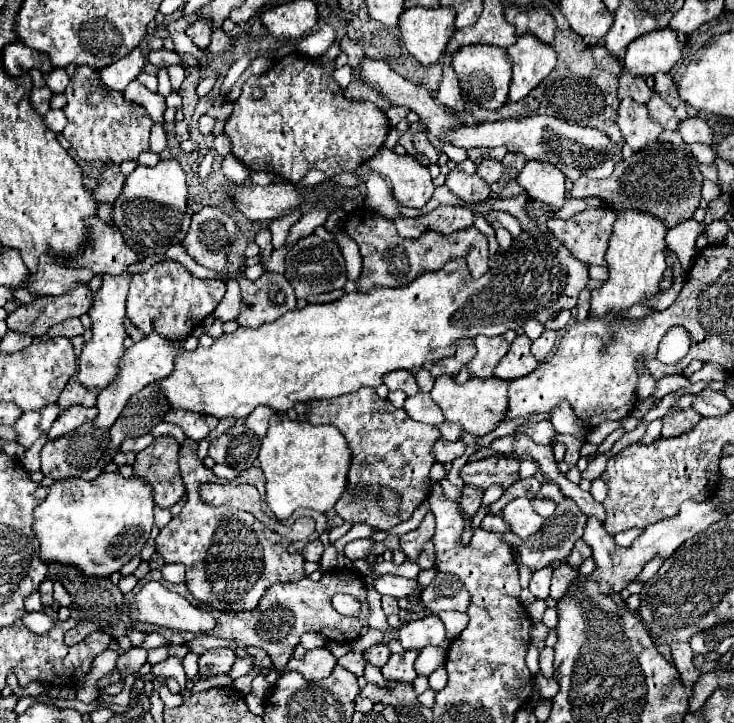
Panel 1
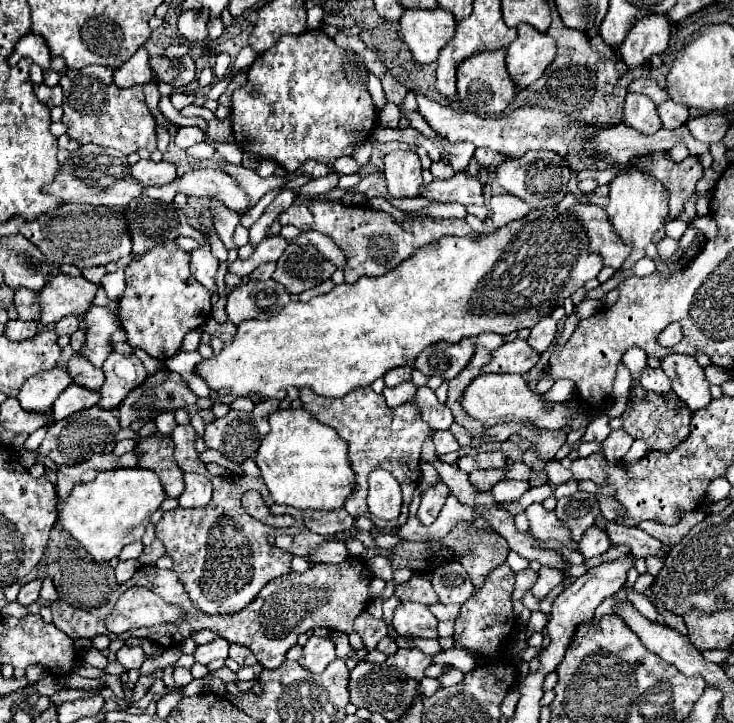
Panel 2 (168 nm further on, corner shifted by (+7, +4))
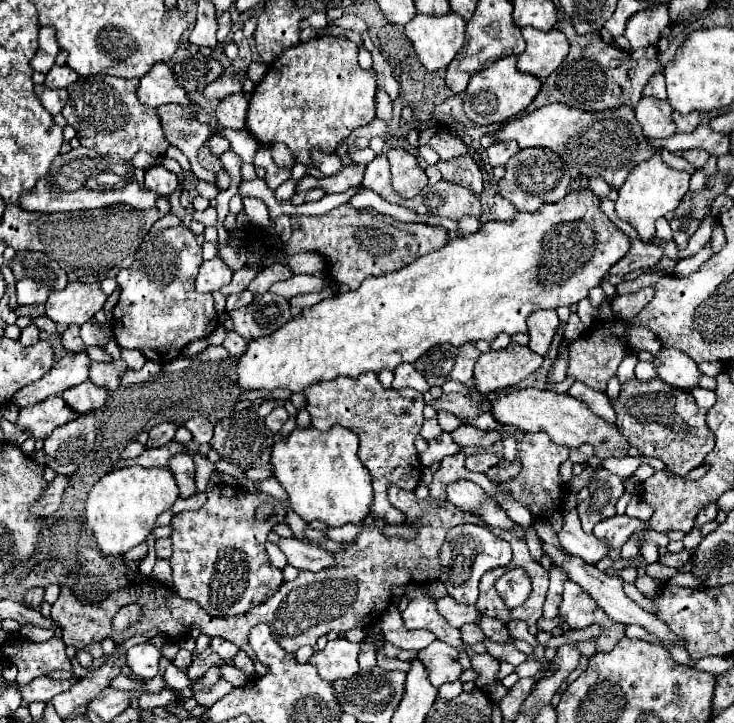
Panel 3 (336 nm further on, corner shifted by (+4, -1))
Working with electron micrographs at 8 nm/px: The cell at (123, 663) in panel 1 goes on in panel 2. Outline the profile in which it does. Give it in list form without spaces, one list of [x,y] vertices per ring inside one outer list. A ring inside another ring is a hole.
[[[123,646],[119,652],[117,652],[117,660],[127,668],[127,670],[133,670],[133,668],[141,668],[143,660],[145,660],[145,652],[141,646]]]

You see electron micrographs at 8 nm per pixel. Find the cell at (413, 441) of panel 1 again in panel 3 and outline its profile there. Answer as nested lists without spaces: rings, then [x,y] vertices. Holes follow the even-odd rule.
[[[362,373],[358,379],[338,377],[332,381],[314,383],[304,391],[304,395],[308,403],[306,409],[316,429],[326,431],[338,423],[358,435],[358,457],[370,471],[374,485],[374,503],[370,515],[390,525],[404,523],[404,513],[394,507],[388,507],[386,489],[388,485],[398,485],[400,489],[414,491],[420,483],[422,463],[414,441],[420,435],[420,427],[424,423],[422,393],[416,393],[414,389],[382,389],[376,373]]]

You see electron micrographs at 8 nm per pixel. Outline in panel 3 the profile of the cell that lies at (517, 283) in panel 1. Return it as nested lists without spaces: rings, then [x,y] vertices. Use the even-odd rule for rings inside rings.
[[[586,189],[584,193],[576,195],[574,191],[568,193],[564,197],[564,201],[560,203],[552,203],[552,205],[544,205],[538,213],[516,213],[516,217],[510,223],[502,223],[502,221],[488,221],[484,223],[476,233],[468,235],[468,237],[458,237],[448,241],[442,249],[422,255],[416,261],[412,261],[410,265],[402,267],[400,271],[394,273],[386,273],[380,277],[368,277],[362,287],[358,287],[356,291],[348,291],[348,293],[340,293],[334,295],[330,299],[322,299],[320,303],[316,303],[314,307],[302,309],[302,313],[298,317],[292,317],[286,325],[282,325],[276,333],[260,337],[260,339],[252,339],[248,343],[246,353],[238,359],[236,363],[236,373],[238,373],[238,385],[242,389],[264,389],[264,391],[272,391],[272,389],[288,389],[292,393],[300,393],[304,391],[308,385],[314,385],[316,381],[332,381],[336,377],[352,377],[356,379],[360,373],[366,371],[374,371],[380,373],[382,369],[390,369],[394,371],[398,365],[402,363],[414,363],[418,357],[422,357],[428,349],[442,345],[442,343],[450,343],[450,345],[464,345],[468,341],[478,341],[478,339],[486,339],[486,341],[494,341],[494,337],[498,333],[508,333],[508,335],[516,335],[516,333],[526,333],[526,317],[538,309],[556,309],[560,305],[574,305],[580,299],[584,299],[588,295],[588,291],[592,287],[596,287],[608,273],[608,269],[626,255],[628,247],[630,247],[630,239],[628,235],[624,235],[620,229],[616,229],[616,225],[600,211],[598,207],[598,199],[590,189]]]

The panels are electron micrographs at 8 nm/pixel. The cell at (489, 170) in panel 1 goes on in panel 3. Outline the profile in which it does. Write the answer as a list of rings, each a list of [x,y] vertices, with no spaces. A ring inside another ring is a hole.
[[[504,141],[504,143],[494,143],[486,149],[488,161],[492,167],[504,167],[512,155],[518,153],[518,145],[514,141]]]

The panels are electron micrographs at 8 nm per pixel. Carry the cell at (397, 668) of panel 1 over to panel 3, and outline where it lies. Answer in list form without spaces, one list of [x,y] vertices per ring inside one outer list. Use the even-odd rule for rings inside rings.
[[[434,641],[430,647],[418,651],[416,659],[428,669],[428,679],[434,687],[440,687],[448,681],[456,681],[462,673],[462,667],[456,661],[456,653],[456,649],[444,645],[442,641]]]

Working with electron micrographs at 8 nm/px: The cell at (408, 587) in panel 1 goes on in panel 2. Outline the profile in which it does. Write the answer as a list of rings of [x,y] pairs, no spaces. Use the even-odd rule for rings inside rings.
[[[413,574],[413,578],[407,584],[395,586],[395,596],[399,596],[401,602],[419,602],[425,606],[439,604],[439,596],[431,586],[429,576]]]

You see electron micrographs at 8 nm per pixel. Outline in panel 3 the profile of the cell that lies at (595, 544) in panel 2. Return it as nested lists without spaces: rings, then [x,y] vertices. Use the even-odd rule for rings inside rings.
[[[614,515],[604,521],[600,521],[594,527],[594,535],[600,541],[606,541],[608,545],[608,557],[610,559],[620,559],[620,549],[622,545],[630,539],[630,535],[638,529],[644,529],[644,523],[638,519],[632,519],[628,515]]]

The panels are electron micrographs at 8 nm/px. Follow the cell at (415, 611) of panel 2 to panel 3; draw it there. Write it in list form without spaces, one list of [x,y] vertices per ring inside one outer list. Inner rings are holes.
[[[412,585],[410,589],[410,603],[408,607],[402,611],[402,621],[406,629],[428,629],[432,631],[440,641],[452,645],[454,649],[462,649],[462,641],[460,641],[460,631],[454,629],[452,625],[448,625],[436,611],[434,601],[430,601],[424,595],[424,587],[422,585]]]

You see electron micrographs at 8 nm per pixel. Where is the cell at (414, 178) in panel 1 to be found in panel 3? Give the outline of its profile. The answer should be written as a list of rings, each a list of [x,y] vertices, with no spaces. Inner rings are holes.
[[[390,149],[388,161],[392,173],[392,187],[400,197],[412,199],[428,185],[428,177],[414,155],[402,149]]]

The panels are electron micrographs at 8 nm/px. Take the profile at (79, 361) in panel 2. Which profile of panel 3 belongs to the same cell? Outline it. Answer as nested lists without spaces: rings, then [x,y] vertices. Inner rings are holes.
[[[112,361],[112,363],[92,363],[90,365],[90,381],[98,387],[104,387],[106,391],[114,391],[118,387],[118,377],[126,369],[124,361]]]

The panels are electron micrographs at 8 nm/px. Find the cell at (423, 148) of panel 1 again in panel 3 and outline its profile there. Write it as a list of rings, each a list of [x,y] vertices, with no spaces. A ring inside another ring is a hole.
[[[434,125],[424,129],[424,133],[420,133],[418,137],[418,145],[430,145],[440,155],[440,159],[446,159],[446,161],[458,155],[464,155],[468,151],[464,141],[454,137],[444,125]]]

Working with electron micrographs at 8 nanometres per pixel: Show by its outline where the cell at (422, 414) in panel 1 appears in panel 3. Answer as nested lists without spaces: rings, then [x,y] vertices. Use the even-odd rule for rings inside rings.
[[[438,411],[436,419],[438,419],[438,423],[440,423],[442,431],[446,431],[446,433],[452,433],[454,429],[458,429],[458,427],[462,425],[462,421],[460,421],[456,415],[448,413],[448,411]]]

